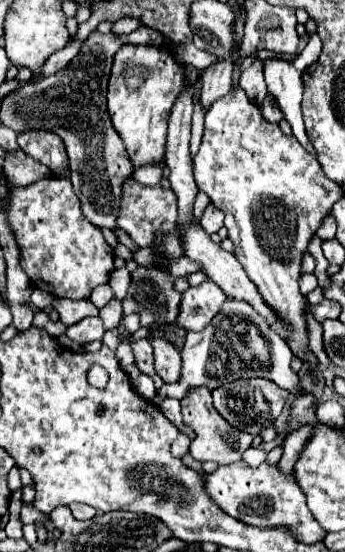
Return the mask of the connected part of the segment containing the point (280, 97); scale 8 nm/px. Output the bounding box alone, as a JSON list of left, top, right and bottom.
[263,58,317,156]

